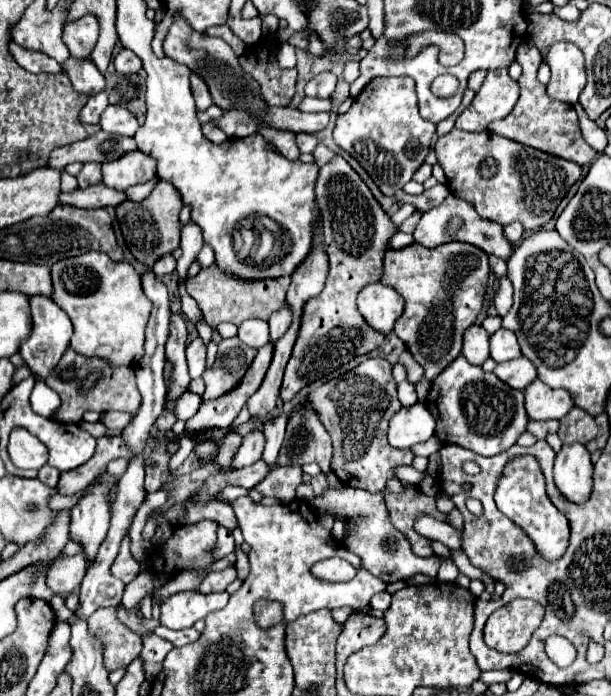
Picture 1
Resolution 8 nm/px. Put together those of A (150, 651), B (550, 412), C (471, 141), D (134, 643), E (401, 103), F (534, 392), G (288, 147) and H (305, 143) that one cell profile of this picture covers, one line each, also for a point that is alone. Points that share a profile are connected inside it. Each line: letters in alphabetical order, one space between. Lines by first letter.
A
B F
C
D
E
G
H

